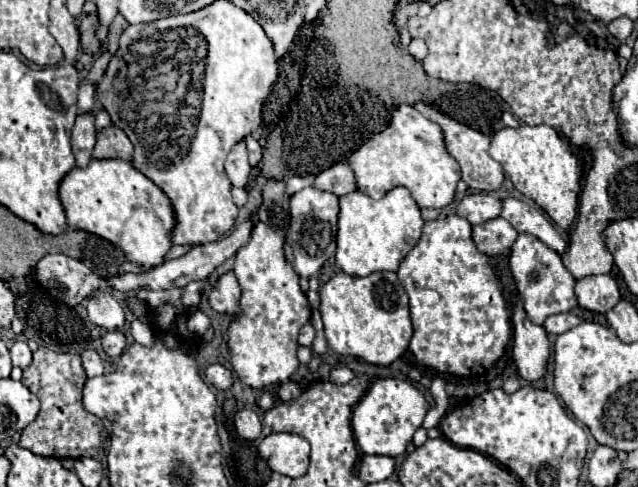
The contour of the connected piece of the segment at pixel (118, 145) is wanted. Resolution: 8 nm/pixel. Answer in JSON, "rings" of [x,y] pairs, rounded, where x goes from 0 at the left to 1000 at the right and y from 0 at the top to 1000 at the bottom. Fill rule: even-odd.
{"rings":[[[171,259],[152,275],[152,296],[146,308],[146,324],[190,324],[205,329],[208,320],[208,296],[202,283],[180,259]]]}

